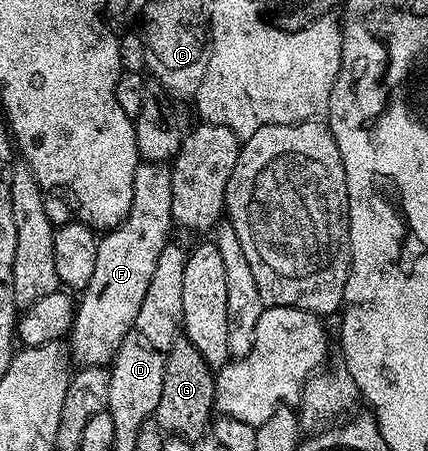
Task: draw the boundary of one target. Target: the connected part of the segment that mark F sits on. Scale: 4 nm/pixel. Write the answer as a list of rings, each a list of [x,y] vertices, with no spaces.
[[[151,161],[139,164],[134,176],[132,207],[126,218],[99,240],[92,279],[88,279],[76,301],[74,325],[68,334],[68,352],[79,366],[106,367],[113,362],[120,343],[124,343],[124,335],[128,335],[132,323],[136,323],[148,283],[152,283],[152,271],[156,271],[156,259],[160,259],[160,251],[164,251],[171,240],[173,225],[169,168]]]

